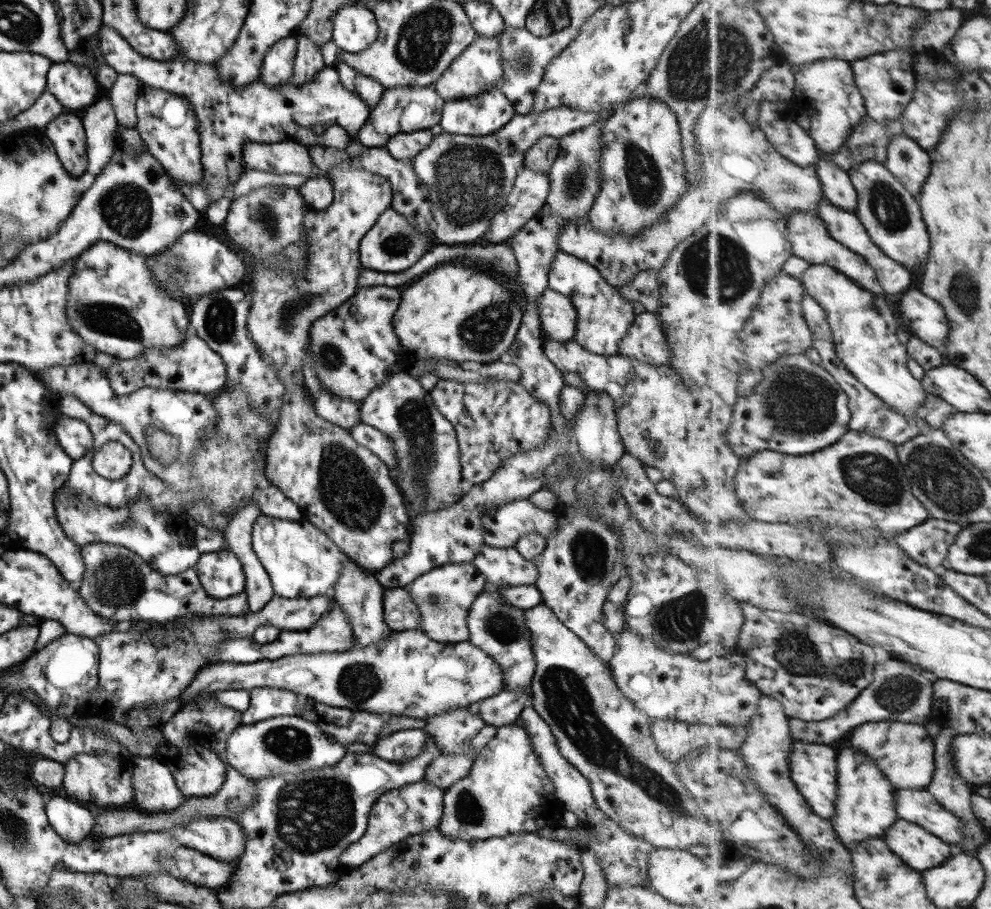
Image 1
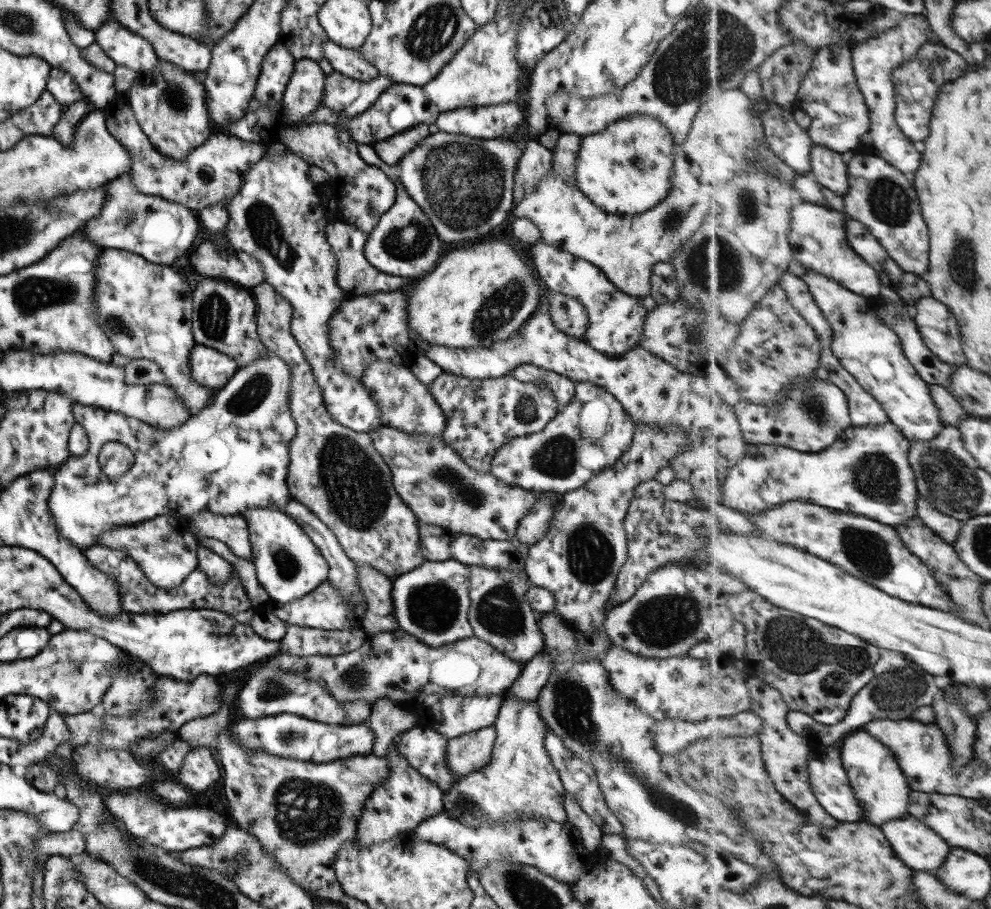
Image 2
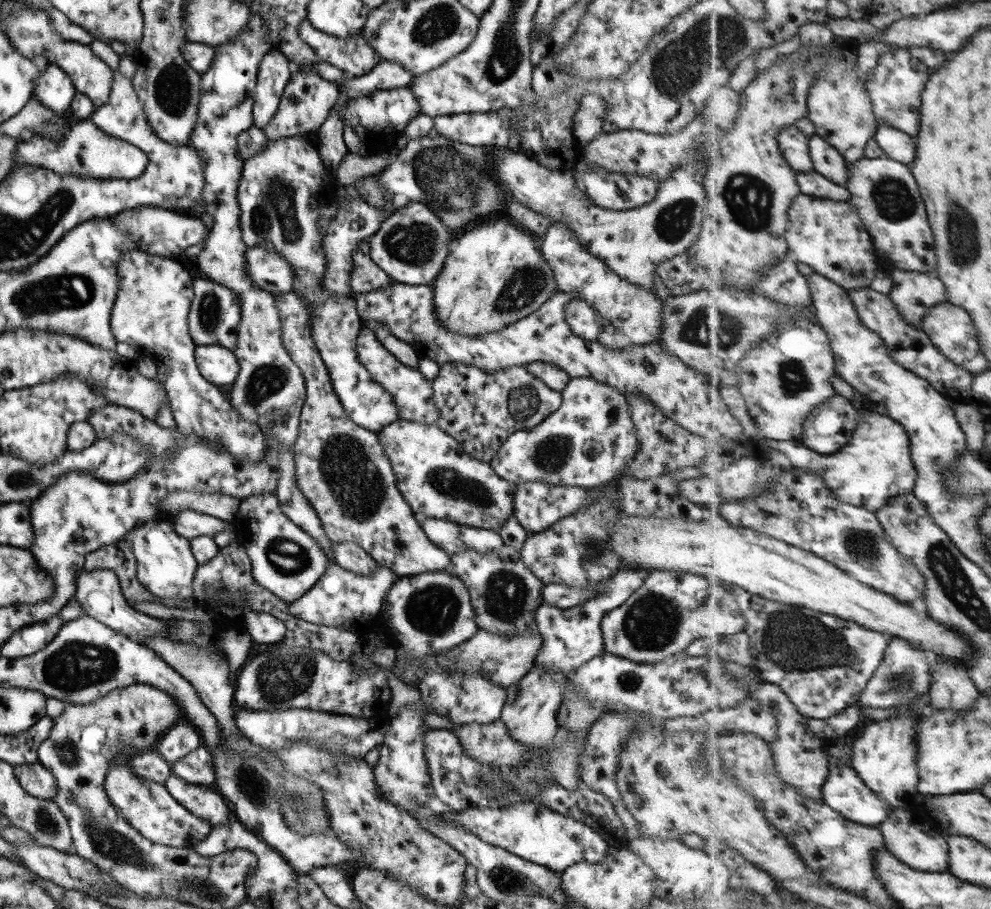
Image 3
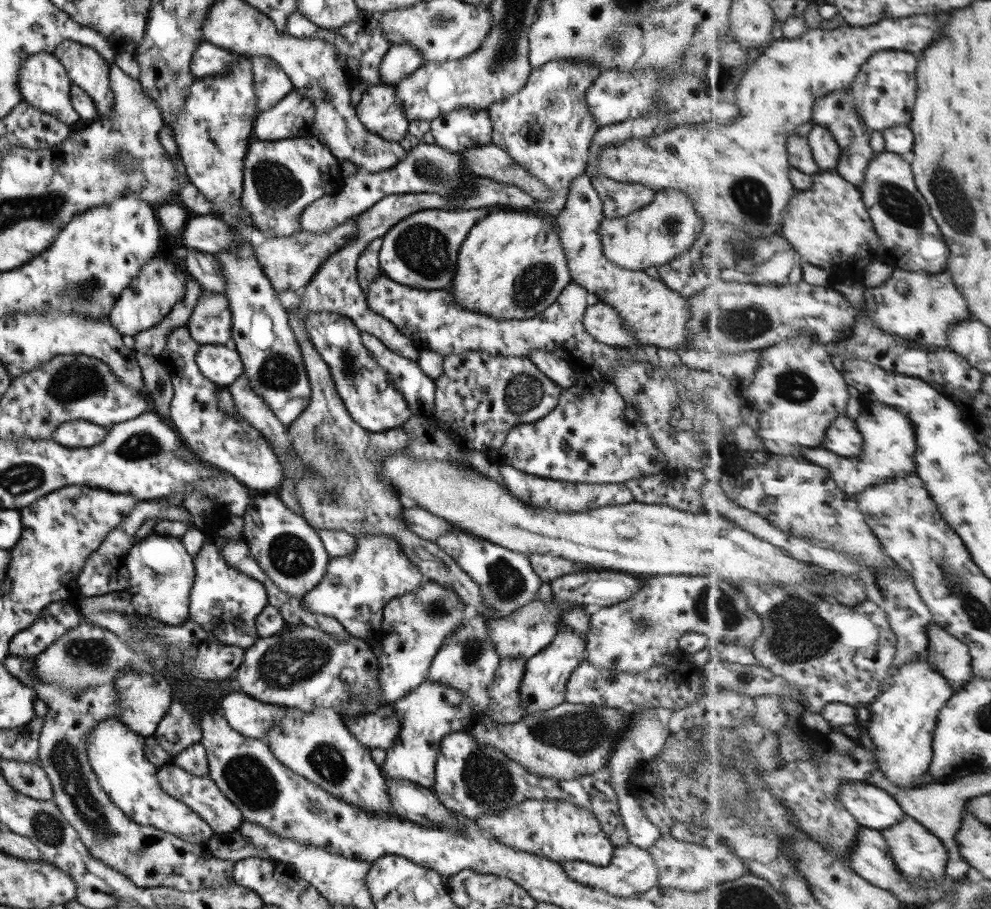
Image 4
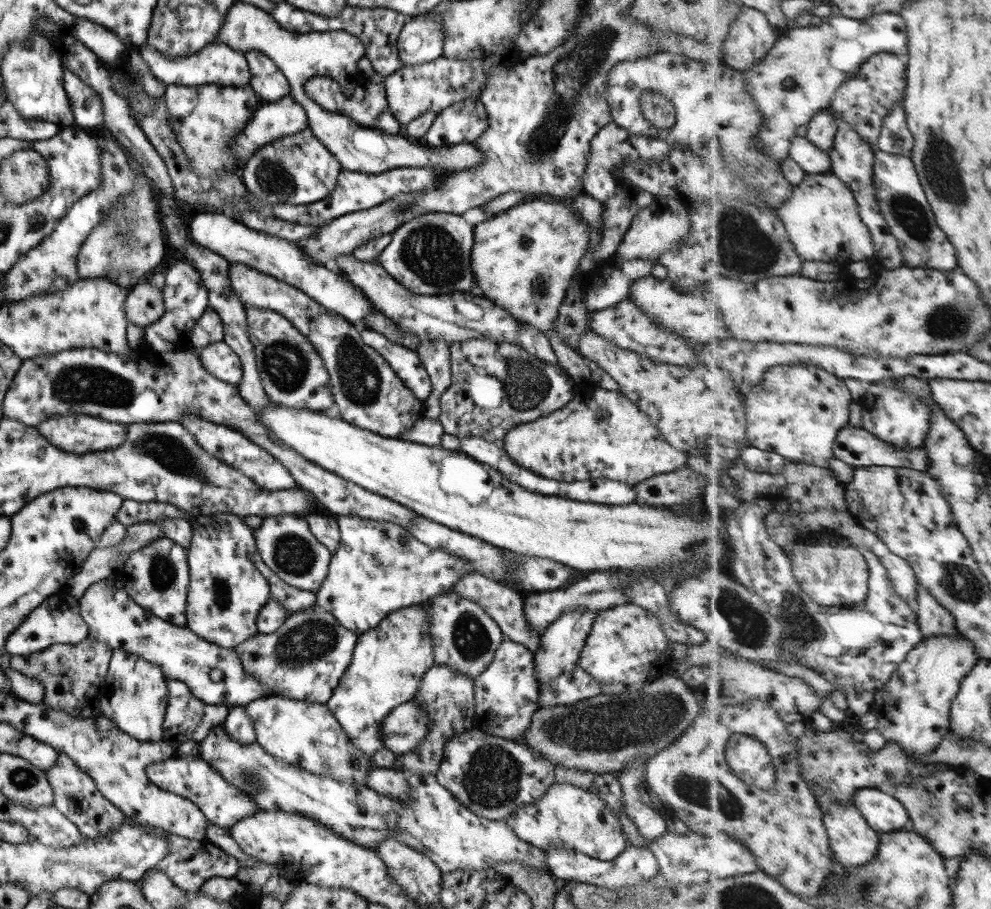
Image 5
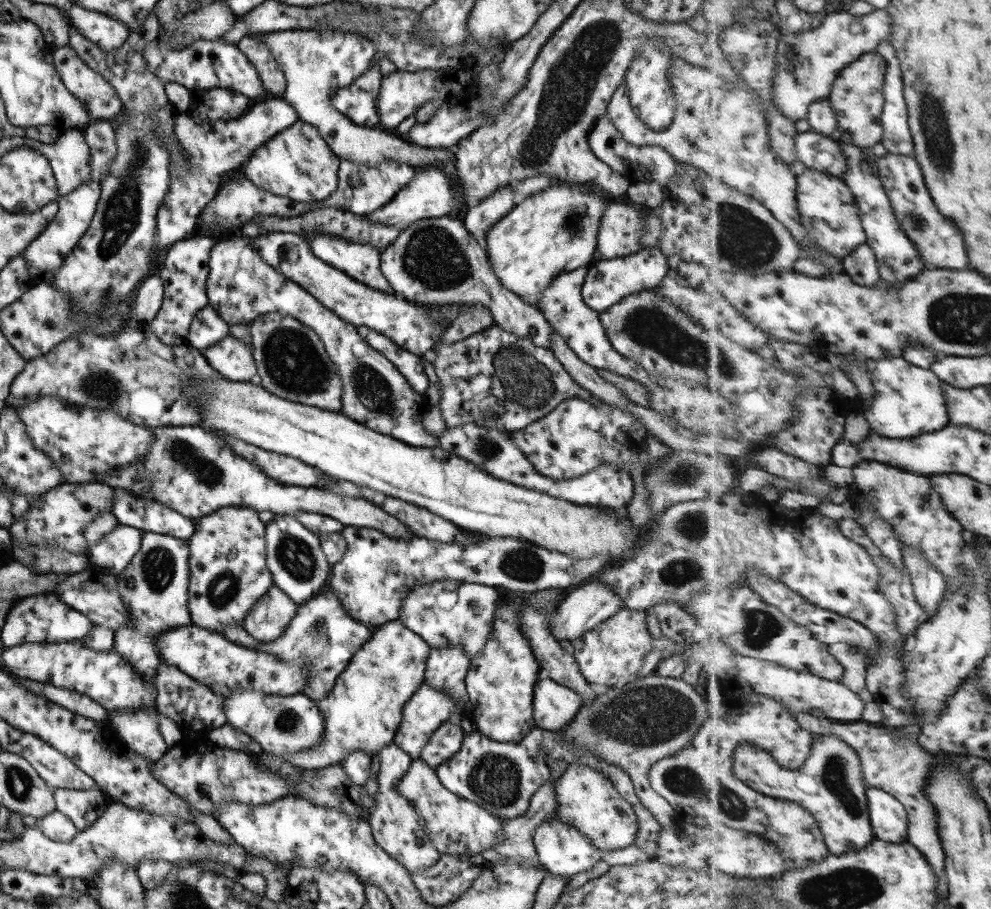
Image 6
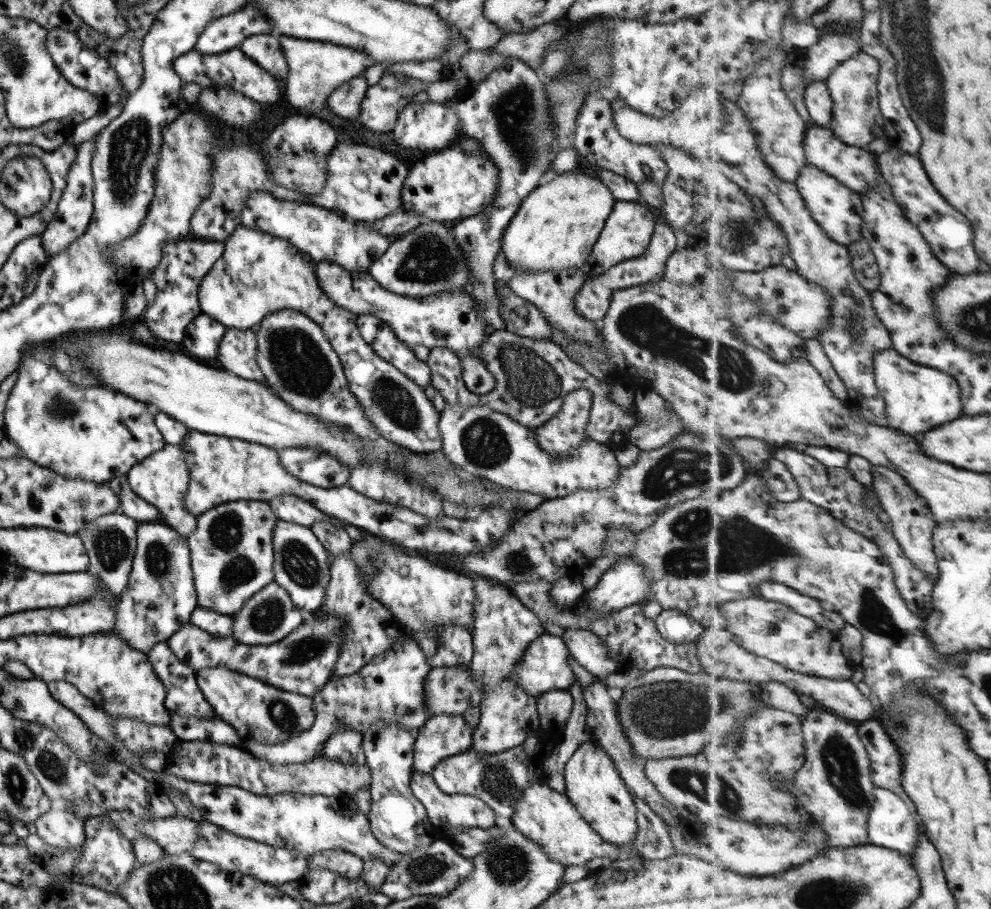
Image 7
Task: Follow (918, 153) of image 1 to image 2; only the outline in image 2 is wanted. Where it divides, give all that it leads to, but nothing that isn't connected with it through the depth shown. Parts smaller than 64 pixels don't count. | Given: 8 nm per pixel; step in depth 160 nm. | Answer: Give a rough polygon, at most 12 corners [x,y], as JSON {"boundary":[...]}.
{"boundary":[[929,20],[852,50],[874,145],[915,184],[923,153],[896,121],[893,73],[929,43]]}

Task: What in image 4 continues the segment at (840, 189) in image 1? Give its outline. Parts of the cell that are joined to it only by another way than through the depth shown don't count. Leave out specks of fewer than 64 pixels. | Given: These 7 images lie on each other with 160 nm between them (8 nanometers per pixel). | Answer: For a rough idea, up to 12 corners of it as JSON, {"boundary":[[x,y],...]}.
{"boundary":[[815,123],[807,139],[821,172],[837,172],[842,152]]}

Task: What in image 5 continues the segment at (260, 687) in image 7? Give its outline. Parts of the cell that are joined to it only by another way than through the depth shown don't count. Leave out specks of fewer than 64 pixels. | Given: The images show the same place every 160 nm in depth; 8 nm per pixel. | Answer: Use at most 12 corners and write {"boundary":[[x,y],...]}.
{"boundary":[[324,704],[243,705],[273,758],[367,786],[372,758]]}

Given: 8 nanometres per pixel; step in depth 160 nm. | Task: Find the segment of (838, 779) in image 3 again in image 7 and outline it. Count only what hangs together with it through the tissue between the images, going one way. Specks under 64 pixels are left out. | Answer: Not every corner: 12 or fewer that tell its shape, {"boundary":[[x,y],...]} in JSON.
{"boundary":[[874,790],[871,844],[914,862],[921,829],[901,796]]}

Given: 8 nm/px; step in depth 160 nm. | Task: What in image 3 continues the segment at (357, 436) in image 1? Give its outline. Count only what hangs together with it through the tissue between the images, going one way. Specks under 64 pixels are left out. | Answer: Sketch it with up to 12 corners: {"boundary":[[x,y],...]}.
{"boundary":[[435,424],[377,433],[415,517],[497,533],[516,485]]}

